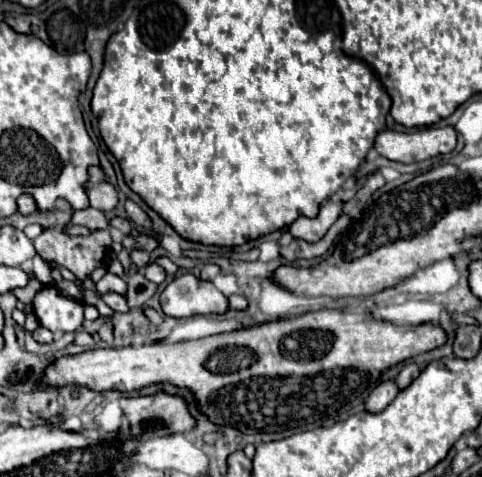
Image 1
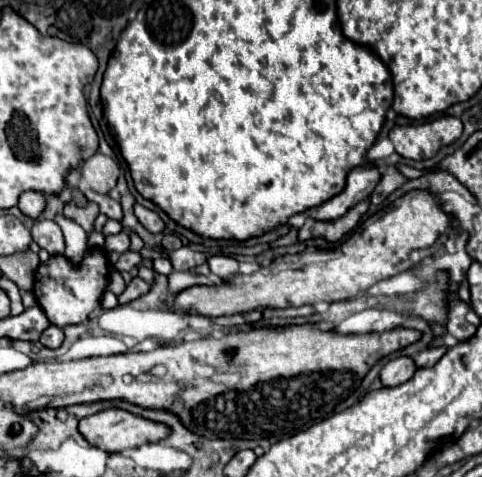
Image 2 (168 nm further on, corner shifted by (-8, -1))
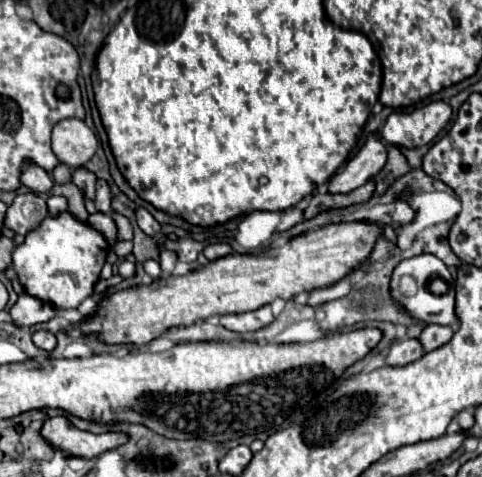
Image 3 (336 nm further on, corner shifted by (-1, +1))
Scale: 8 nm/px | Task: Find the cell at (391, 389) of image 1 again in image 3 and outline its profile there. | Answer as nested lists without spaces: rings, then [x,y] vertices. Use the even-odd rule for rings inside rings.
[[[403,339],[403,341],[395,341],[389,349],[387,355],[387,365],[395,365],[395,367],[403,367],[411,361],[417,361],[425,355],[421,341],[419,339]]]

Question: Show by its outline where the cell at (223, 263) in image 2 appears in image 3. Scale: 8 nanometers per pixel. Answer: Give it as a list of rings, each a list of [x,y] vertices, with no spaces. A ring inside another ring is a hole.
[[[213,243],[213,245],[207,245],[203,253],[205,253],[205,257],[207,257],[209,261],[213,261],[213,259],[219,259],[219,257],[231,255],[233,249],[231,249],[229,243]]]

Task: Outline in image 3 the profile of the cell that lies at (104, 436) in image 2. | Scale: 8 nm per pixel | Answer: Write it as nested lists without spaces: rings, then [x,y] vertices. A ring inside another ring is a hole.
[[[65,417],[47,419],[41,427],[41,437],[57,449],[73,457],[85,457],[85,459],[99,457],[103,451],[111,451],[127,441],[127,435],[123,433],[93,435],[87,431],[79,431]]]

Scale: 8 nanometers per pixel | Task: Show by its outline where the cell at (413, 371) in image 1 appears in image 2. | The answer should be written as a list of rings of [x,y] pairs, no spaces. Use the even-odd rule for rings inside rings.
[[[438,347],[438,349],[426,349],[422,353],[418,353],[414,357],[414,363],[418,369],[424,369],[424,367],[432,367],[436,365],[436,361],[446,353],[446,347]]]

